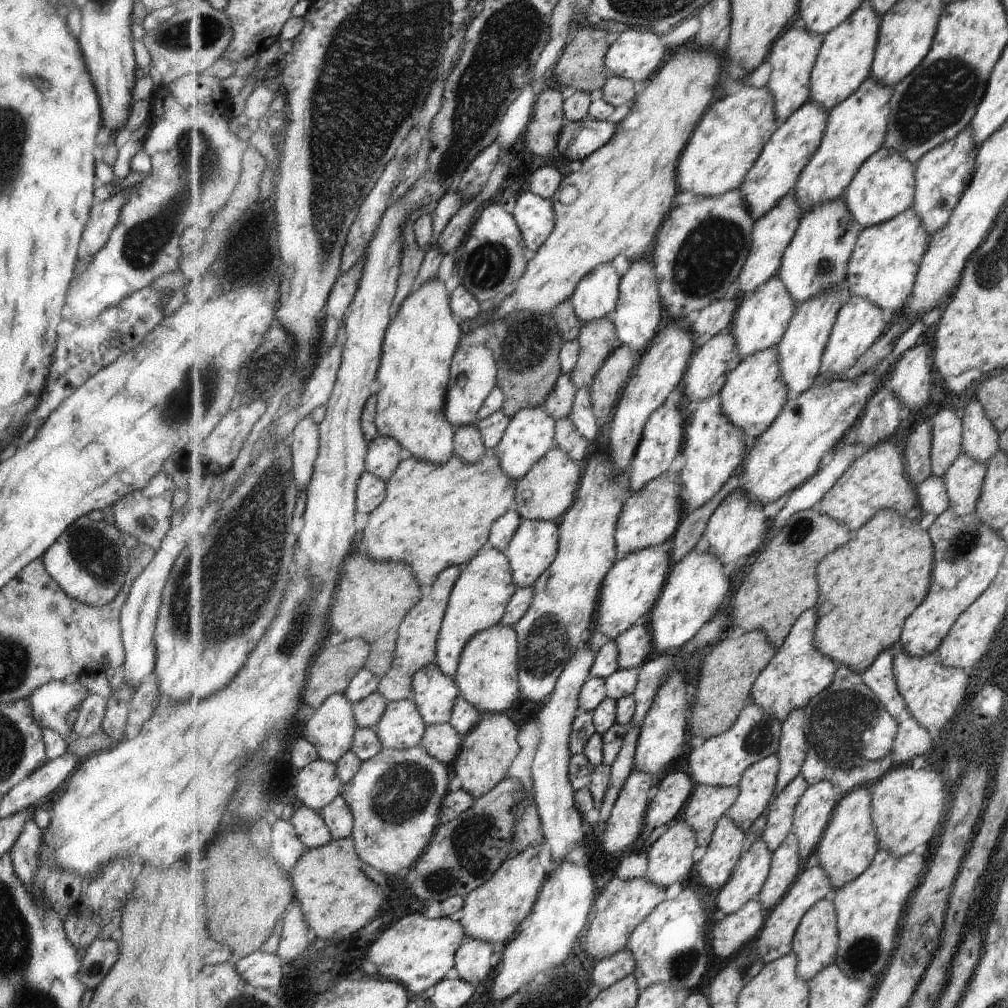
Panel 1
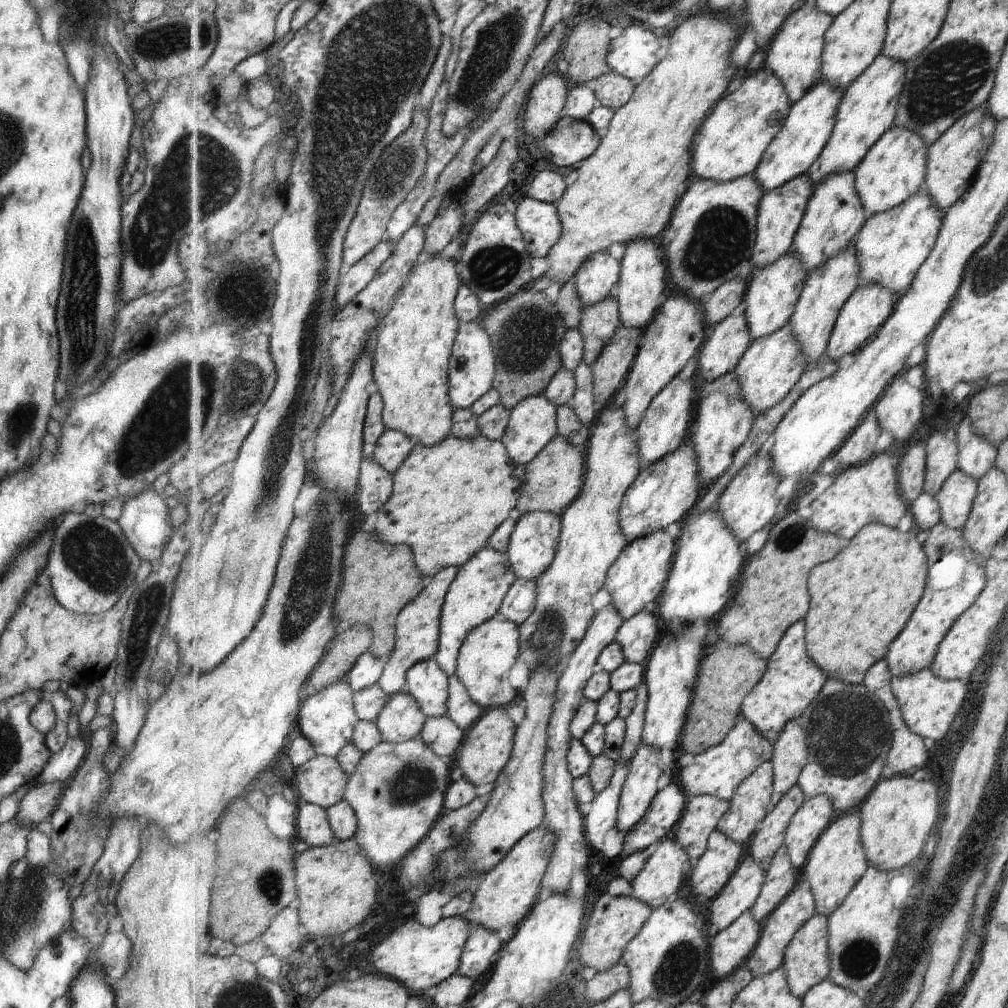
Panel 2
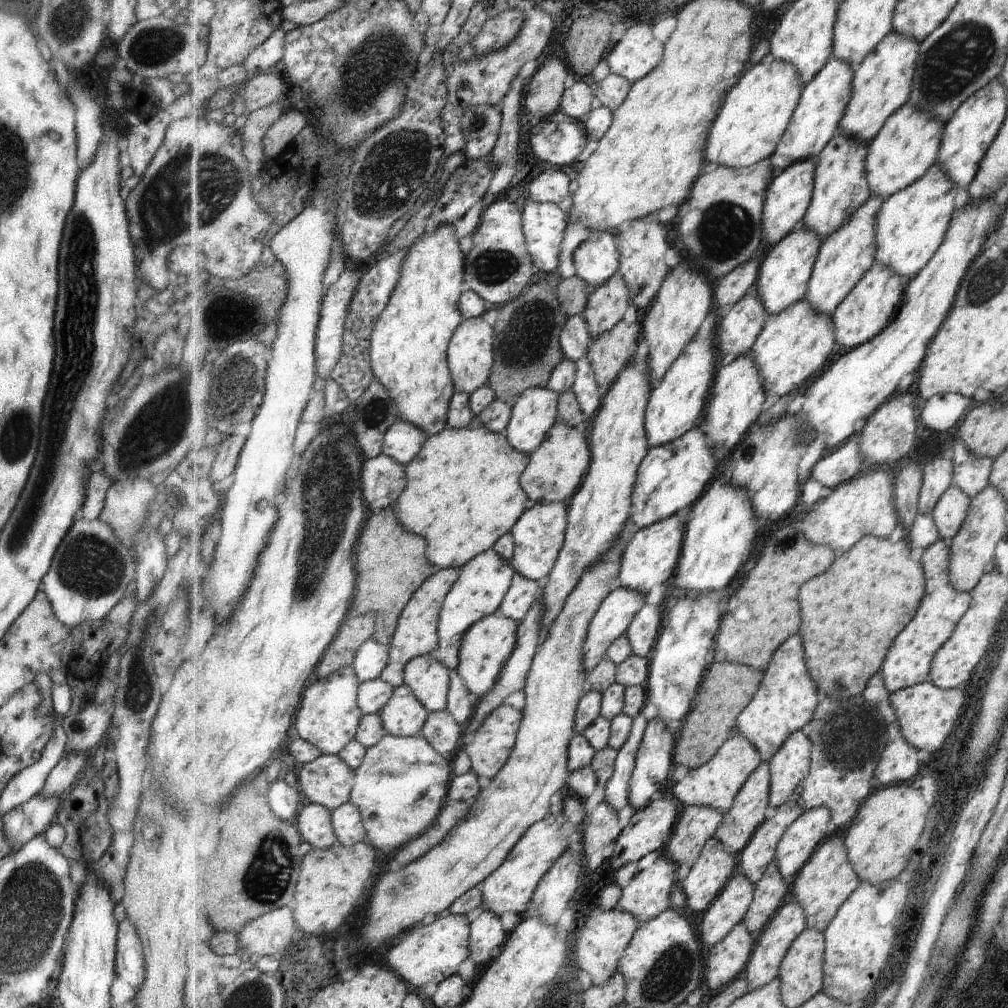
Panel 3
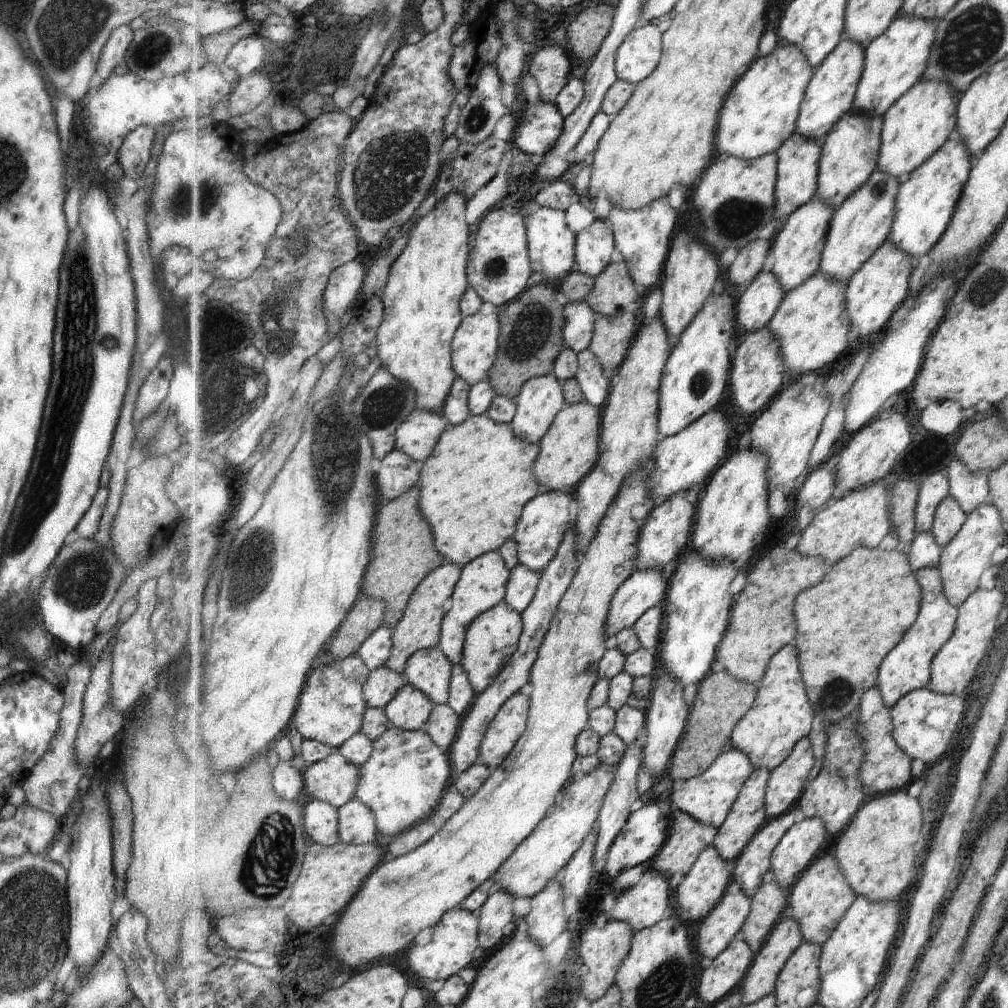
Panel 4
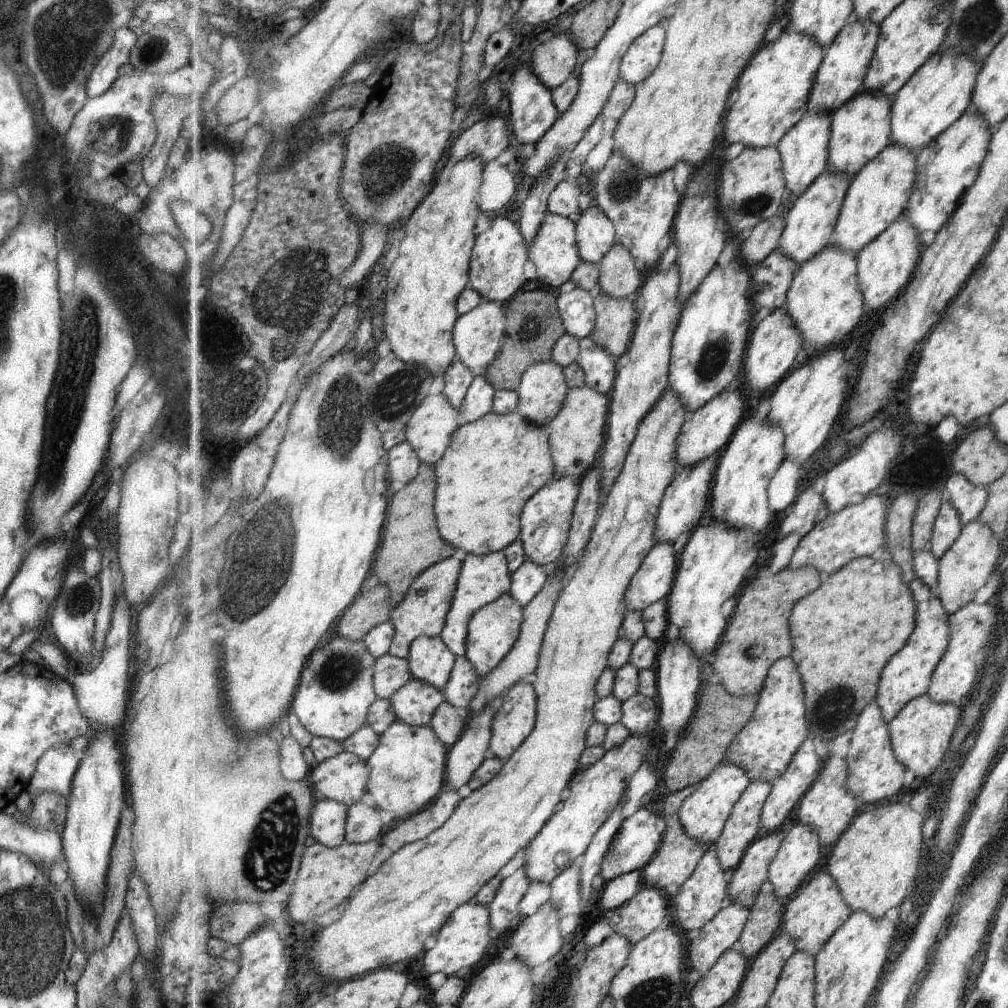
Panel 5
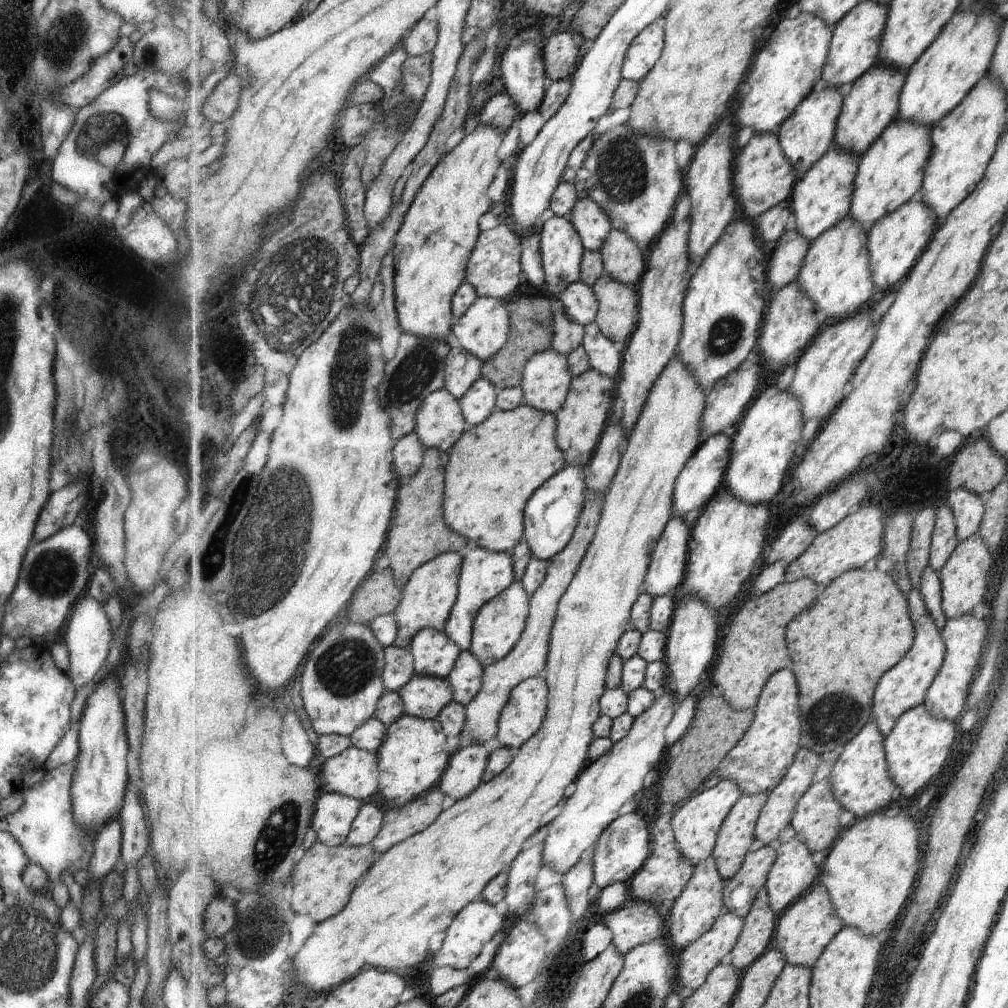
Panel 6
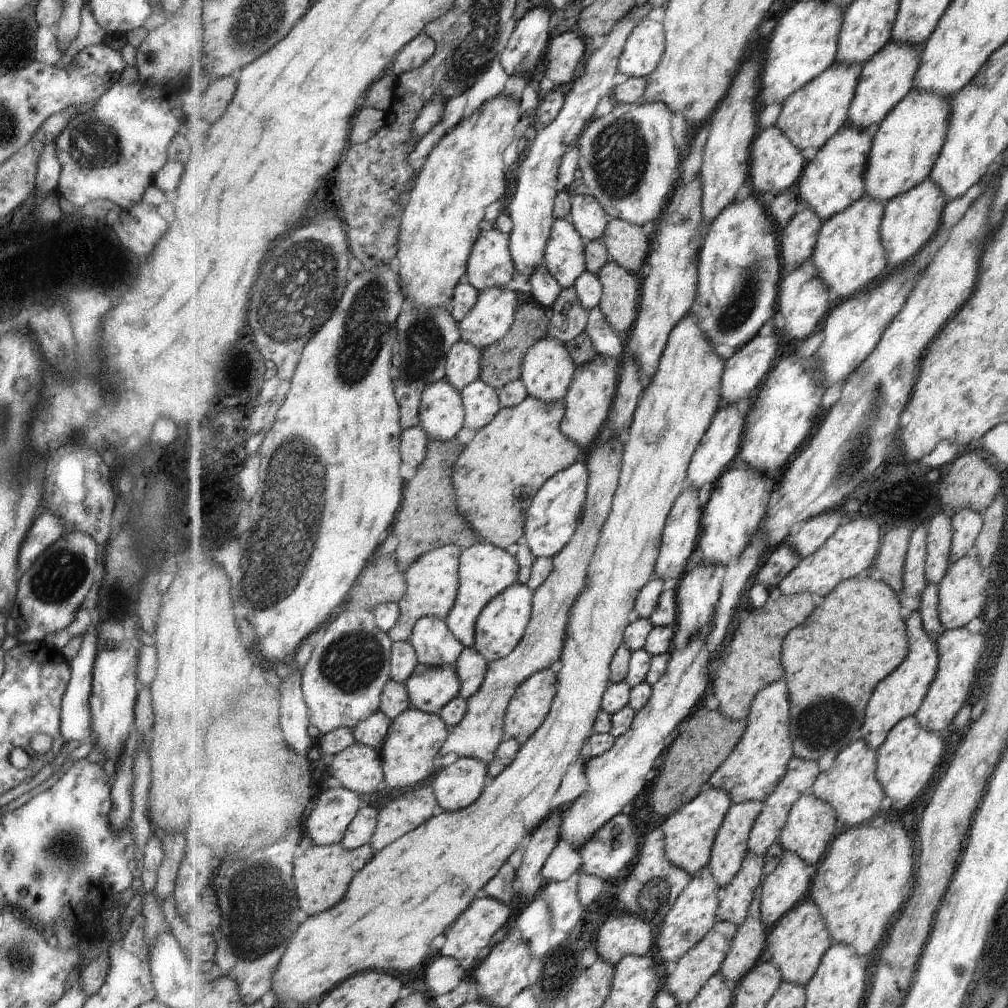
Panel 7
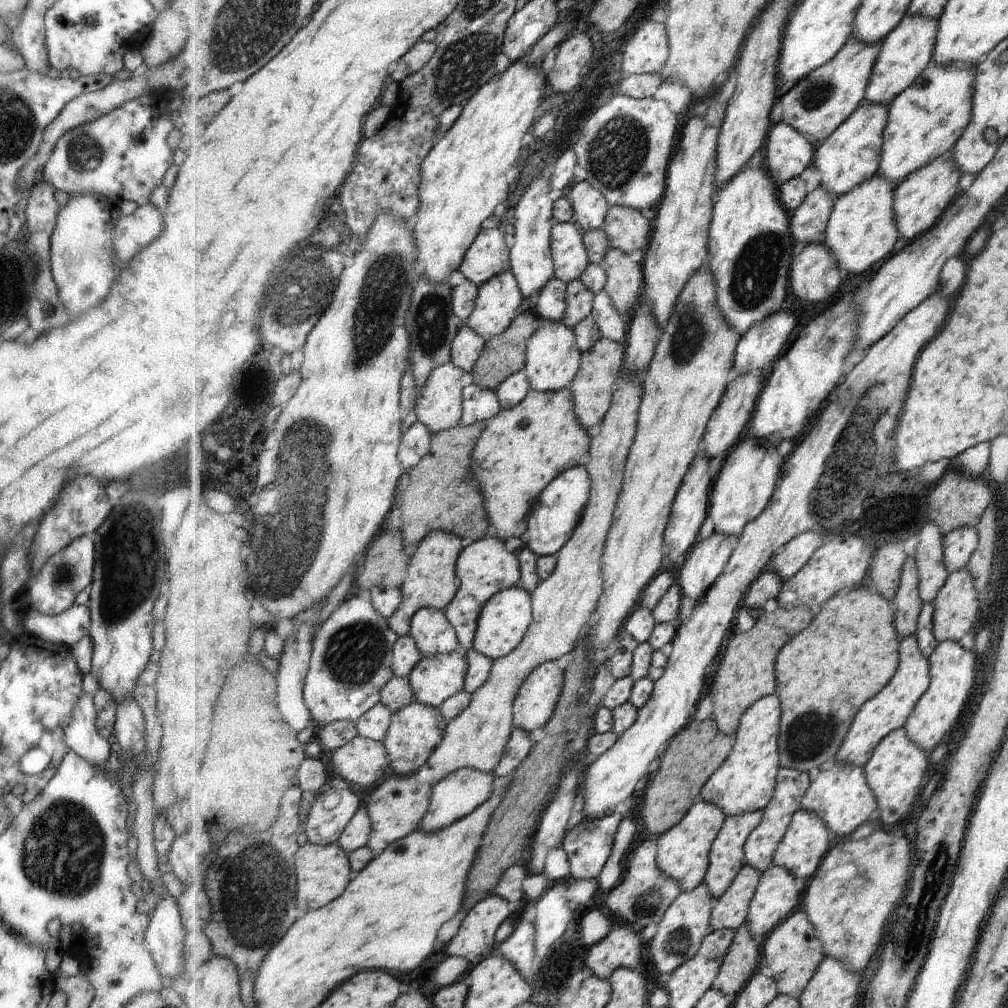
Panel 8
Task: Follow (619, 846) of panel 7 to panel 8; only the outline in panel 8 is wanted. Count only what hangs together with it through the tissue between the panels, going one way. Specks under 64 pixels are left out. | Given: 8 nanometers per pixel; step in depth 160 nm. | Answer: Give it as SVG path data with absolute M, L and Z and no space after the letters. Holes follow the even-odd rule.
M615 812L605 815L601 818L589 818L587 816L577 825L566 833L562 848L568 854L571 872L570 880L595 880L599 878L599 872L603 870L603 866L607 864L611 850L613 850L613 842L615 842L615 834L619 830L623 816Z

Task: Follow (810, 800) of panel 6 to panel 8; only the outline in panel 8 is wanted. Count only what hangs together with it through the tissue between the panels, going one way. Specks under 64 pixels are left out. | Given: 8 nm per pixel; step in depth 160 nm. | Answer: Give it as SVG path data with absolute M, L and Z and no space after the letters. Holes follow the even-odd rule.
M799 809L793 815L788 833L774 854L774 864L785 867L794 874L795 878L803 882L806 878L811 878L820 869L821 861L830 851L829 846L831 846L831 838L829 838L829 829L823 818L815 811Z

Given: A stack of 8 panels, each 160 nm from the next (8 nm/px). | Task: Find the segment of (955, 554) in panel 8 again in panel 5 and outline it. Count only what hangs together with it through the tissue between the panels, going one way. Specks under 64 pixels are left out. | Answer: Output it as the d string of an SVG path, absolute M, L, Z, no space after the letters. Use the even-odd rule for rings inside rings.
M959 473L948 478L945 488L950 494L949 502L960 512L963 526L977 521L988 495L986 489L974 485L965 475Z

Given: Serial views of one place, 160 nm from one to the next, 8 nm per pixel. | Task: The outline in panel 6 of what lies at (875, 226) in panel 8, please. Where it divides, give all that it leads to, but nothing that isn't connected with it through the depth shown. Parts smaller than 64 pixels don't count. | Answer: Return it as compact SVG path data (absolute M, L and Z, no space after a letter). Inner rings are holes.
M847 216L838 222L832 229L821 234L821 236L810 244L803 268L797 281L813 299L816 310L824 310L827 319L824 325L836 323L841 319L851 316L853 313L861 312L865 307L872 304L875 290L875 282L872 273L871 253L868 247L868 231L857 219Z

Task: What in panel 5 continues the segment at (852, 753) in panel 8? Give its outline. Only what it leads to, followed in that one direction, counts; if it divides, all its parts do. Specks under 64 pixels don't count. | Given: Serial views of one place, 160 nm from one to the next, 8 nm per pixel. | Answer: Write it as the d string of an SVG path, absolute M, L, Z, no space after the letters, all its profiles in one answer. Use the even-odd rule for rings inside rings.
M919 578L909 583L913 596L916 599L916 629L905 648L897 653L884 668L880 678L880 690L876 701L881 707L886 723L897 718L897 715L916 698L927 695L933 682L933 675L937 665L948 652L948 644L951 638L950 615L945 610L942 600L932 588Z

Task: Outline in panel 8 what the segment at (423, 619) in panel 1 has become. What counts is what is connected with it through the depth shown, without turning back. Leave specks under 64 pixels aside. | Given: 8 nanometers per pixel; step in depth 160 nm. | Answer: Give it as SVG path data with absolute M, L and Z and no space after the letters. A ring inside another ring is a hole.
M435 529L418 544L408 562L408 578L400 588L403 600L399 610L388 619L388 623L399 636L411 633L412 616L427 607L445 609L453 602L460 589L460 581L456 573L456 562L467 543L456 534Z

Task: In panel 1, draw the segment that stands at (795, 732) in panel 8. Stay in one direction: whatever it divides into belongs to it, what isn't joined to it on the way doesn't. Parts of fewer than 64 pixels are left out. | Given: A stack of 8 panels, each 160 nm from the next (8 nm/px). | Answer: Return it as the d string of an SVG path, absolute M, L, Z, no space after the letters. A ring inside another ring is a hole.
M885 509L877 513L863 528L854 532L853 538L841 548L829 553L817 569L820 582L820 601L818 602L819 621L816 628L816 646L821 649L829 658L837 661L840 665L849 667L851 670L862 675L885 651L893 651L899 644L904 632L905 621L925 602L929 591L932 588L932 574L935 566L936 550L929 530L923 530L918 520L909 520L893 509Z

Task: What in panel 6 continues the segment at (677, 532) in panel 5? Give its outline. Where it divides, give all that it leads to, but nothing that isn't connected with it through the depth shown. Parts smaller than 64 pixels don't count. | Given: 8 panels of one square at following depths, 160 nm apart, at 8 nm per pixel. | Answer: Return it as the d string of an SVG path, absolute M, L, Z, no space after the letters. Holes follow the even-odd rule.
M738 425L729 427L723 433L709 437L703 441L697 452L688 460L688 464L685 465L676 482L674 516L685 518L689 514L689 510L695 510L695 508L703 506L709 498L713 498L718 494L717 486L723 482L723 476L726 476L726 470L732 456L733 442L731 440L734 439L738 432L737 428Z

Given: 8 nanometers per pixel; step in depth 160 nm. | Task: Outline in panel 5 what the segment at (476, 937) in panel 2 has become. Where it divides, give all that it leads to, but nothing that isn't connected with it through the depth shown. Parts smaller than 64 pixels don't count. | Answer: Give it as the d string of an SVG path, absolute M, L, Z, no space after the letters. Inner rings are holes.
M525 866L503 881L495 900L488 907L494 936L504 934L509 928L513 928L513 923L519 924L519 903L527 894L531 883Z

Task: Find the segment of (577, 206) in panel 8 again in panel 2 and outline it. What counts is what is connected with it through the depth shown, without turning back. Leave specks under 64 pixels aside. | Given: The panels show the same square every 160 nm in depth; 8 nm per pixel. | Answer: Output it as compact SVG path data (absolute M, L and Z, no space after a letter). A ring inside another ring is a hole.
M608 251L592 254L576 272L575 284L585 306L596 305L609 297L615 284L619 284L622 264Z

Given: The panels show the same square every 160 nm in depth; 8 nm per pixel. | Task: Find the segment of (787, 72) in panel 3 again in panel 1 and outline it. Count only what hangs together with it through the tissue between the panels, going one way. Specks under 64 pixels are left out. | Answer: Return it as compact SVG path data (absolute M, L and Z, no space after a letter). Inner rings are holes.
M745 81L736 93L724 96L713 103L701 119L701 124L697 125L689 146L685 148L685 154L681 156L681 166L679 166L681 188L697 197L719 196L739 189L782 123L776 113L776 99L769 87L756 88Z

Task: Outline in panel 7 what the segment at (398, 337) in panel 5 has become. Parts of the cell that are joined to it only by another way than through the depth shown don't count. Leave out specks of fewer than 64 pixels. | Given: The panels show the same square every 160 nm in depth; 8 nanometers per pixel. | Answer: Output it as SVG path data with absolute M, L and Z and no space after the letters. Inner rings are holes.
M505 93L489 99L469 118L448 130L419 164L420 173L416 176L402 214L396 261L402 290L416 309L451 309L456 286L460 284L463 274L468 273L469 257L481 236L479 224L485 220L485 210L507 192L503 154L515 140L517 125L522 117L521 107L519 99Z

